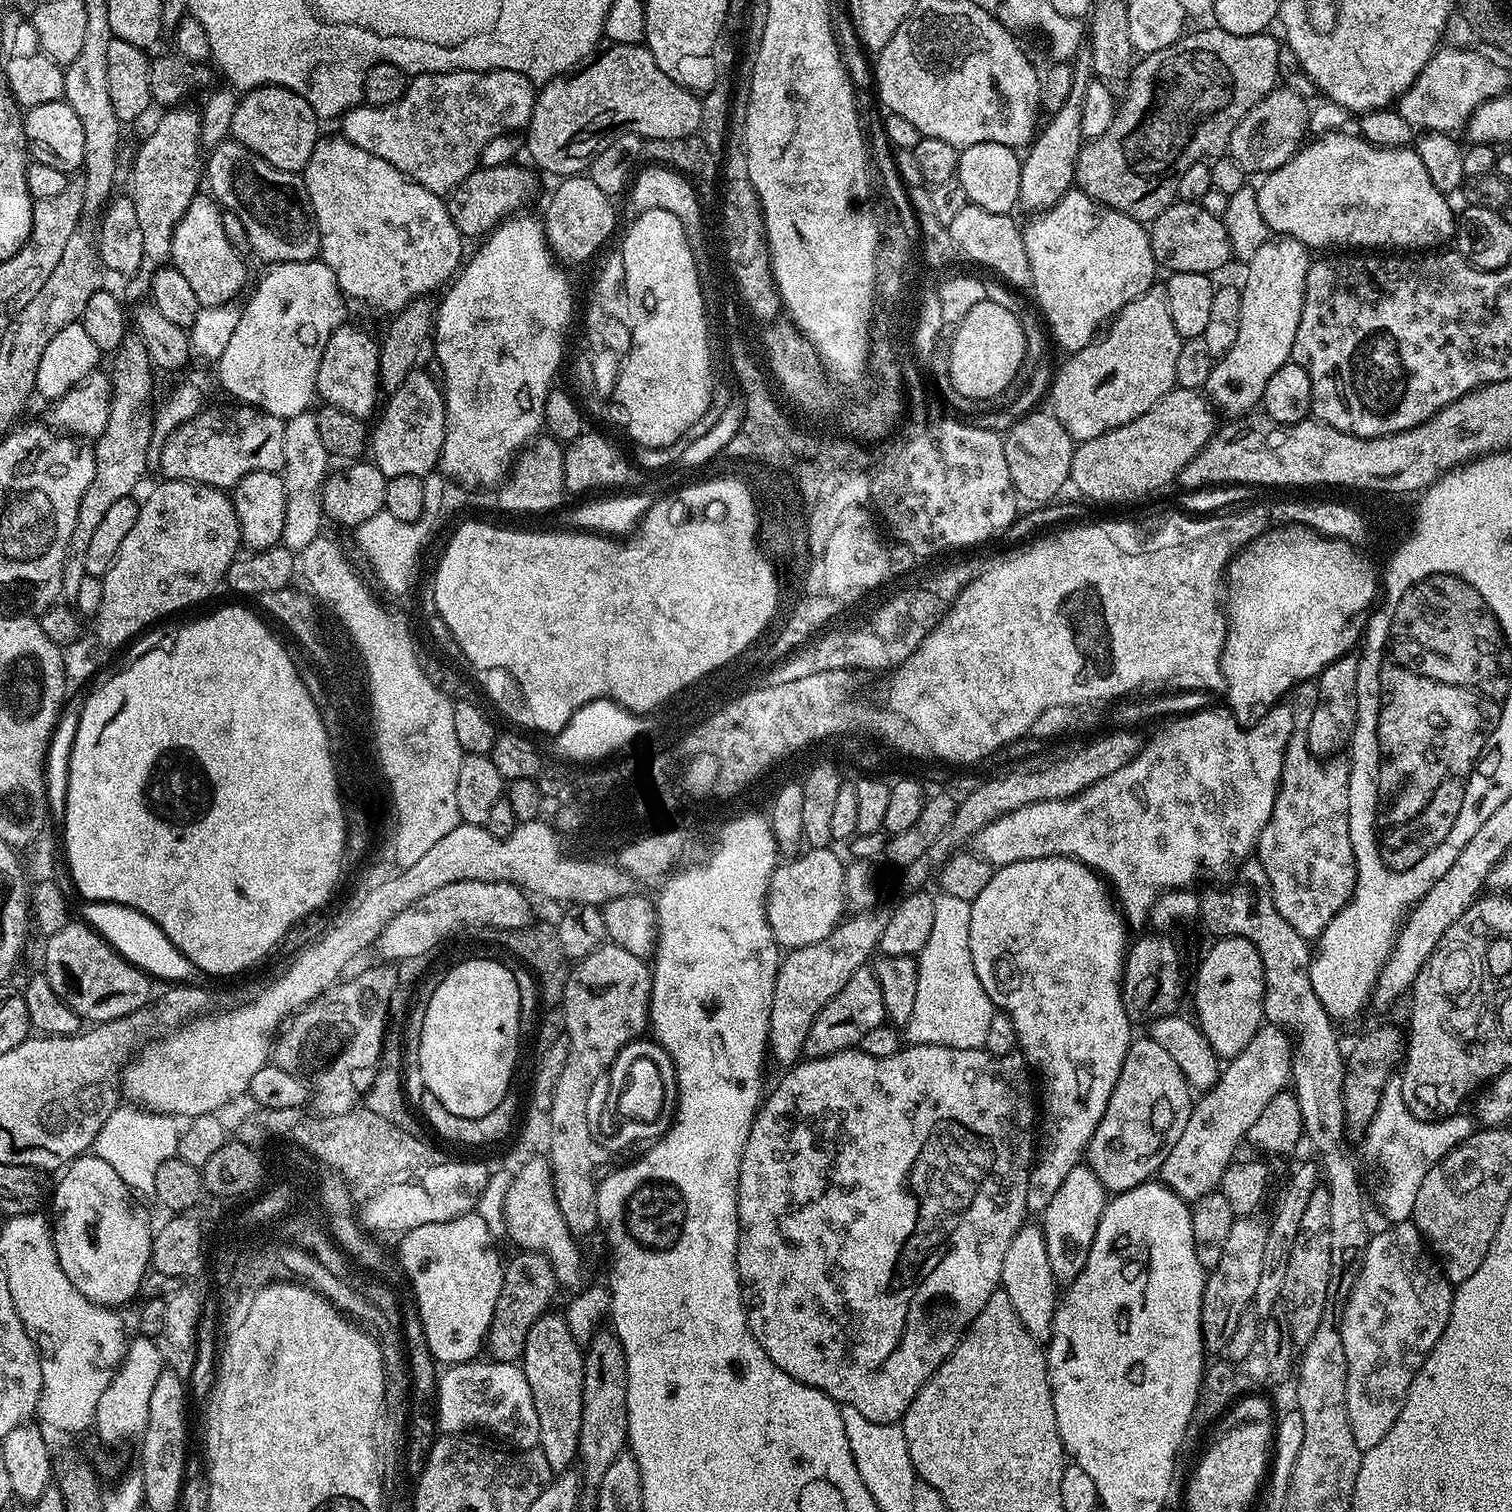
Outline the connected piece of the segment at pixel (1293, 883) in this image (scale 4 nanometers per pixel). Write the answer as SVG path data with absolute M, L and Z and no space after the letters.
M1294 734L1290 738L1290 742L1286 746L1286 750L1284 751L1284 765L1282 766L1282 774L1280 775L1280 789L1276 792L1276 801L1274 802L1274 810L1270 814L1270 818L1266 822L1266 826L1262 830L1262 834L1258 838L1258 842L1256 843L1256 851L1254 853L1255 859L1260 859L1259 867L1264 871L1266 874L1266 878L1268 879L1268 885L1270 886L1270 890L1272 891L1272 897L1274 898L1274 906L1278 910L1278 914L1282 914L1282 918L1286 920L1286 922L1290 922L1290 926L1294 926L1294 930L1298 930L1298 934L1302 934L1304 939L1312 942L1315 941L1317 938L1320 937L1324 933L1324 928L1327 924L1330 923L1334 917L1337 916L1339 912L1343 910L1345 906L1348 905L1348 900L1352 897L1352 892L1356 889L1356 859L1354 858L1354 846L1350 842L1350 818L1348 815L1350 814L1350 798L1348 797L1348 764L1342 762L1339 764L1339 759L1332 758L1325 762L1321 757L1315 756L1310 750L1310 746L1308 745L1307 739L1303 735Z

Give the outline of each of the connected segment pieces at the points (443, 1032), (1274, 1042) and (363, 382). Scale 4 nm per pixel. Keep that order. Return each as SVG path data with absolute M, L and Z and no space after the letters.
M498 959L491 960L464 960L456 964L444 977L440 976L430 998L430 1007L427 1008L425 1017L427 1023L423 1023L421 1032L421 1044L418 1046L418 1062L421 1064L422 1082L426 1091L434 1094L450 1114L458 1114L462 1118L482 1118L482 1114L490 1114L498 1102L504 1097L504 1086L507 1083L508 1071L517 1071L518 1062L516 1055L520 1052L520 984L509 966L500 966Z
M1265 1023L1250 1038L1250 1046L1223 1065L1216 1085L1193 1103L1190 1122L1186 1122L1182 1138L1166 1154L1158 1173L1178 1198L1191 1202L1219 1189L1228 1165L1233 1163L1236 1147L1247 1137L1250 1126L1258 1122L1266 1102L1289 1087L1293 1047L1285 1029Z
M351 322L341 324L334 330L334 334L330 334L330 338L322 350L322 362L318 362L316 391L319 399L324 399L325 405L338 410L346 410L346 414L368 418L372 411L374 411L373 413L377 411L382 400L379 357L380 345L377 337L374 338L370 333L355 328Z

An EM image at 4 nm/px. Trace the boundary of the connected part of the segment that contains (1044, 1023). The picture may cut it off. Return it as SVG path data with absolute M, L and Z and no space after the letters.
M1047 856L1046 858L1030 858L1026 862L1010 862L1001 864L993 871L989 884L982 889L982 894L974 898L970 910L970 953L974 962L974 970L977 971L982 990L986 992L999 1011L1005 1012L1014 1022L1016 1042L1029 1069L1038 1077L1038 1084L1044 1087L1044 1104L1042 1100L1042 1128L1044 1133L1038 1136L1038 1151L1034 1156L1034 1163L1030 1170L1030 1178L1026 1182L1026 1206L1028 1212L1043 1214L1046 1206L1054 1199L1054 1194L1061 1186L1062 1181L1070 1175L1070 1170L1085 1159L1088 1143L1098 1130L1098 1122L1102 1122L1102 1114L1110 1102L1110 1094L1118 1082L1118 1074L1122 1070L1122 1062L1128 1053L1128 1047L1133 1042L1134 1027L1127 1010L1122 1002L1120 993L1120 981L1124 975L1124 957L1129 947L1129 933L1126 931L1126 921L1106 883L1100 873L1090 866L1078 862L1069 856Z

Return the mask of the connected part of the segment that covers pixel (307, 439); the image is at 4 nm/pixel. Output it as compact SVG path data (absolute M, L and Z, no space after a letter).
M307 410L284 421L282 446L285 450L282 475L286 494L285 524L281 530L281 541L285 547L298 554L322 534L323 528L320 527L326 524L324 508L320 505L320 491L330 475L330 457L326 446L322 446L321 436L318 435L315 411Z

